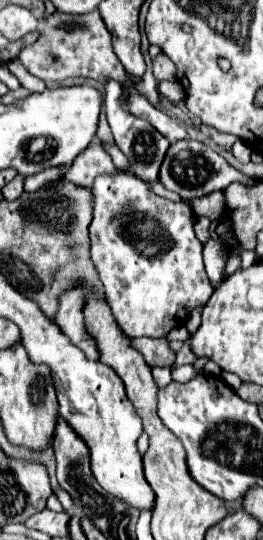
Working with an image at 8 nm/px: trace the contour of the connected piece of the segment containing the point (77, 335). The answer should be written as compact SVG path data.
M81 288L69 290L61 296L61 306L55 318L55 324L69 336L69 340L85 352L89 360L99 360L95 340L85 332L85 322L83 322L83 304L85 304L85 294Z

